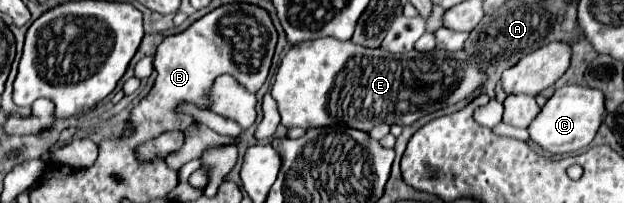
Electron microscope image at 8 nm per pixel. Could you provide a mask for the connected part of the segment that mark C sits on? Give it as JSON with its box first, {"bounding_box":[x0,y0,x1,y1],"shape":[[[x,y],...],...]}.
{"bounding_box":[529,85,605,153],"shape":[[[565,85],[553,93],[553,97],[545,103],[541,113],[529,125],[529,135],[535,143],[551,153],[575,153],[587,147],[597,129],[605,119],[605,95],[599,89],[591,89],[587,85]]]}

